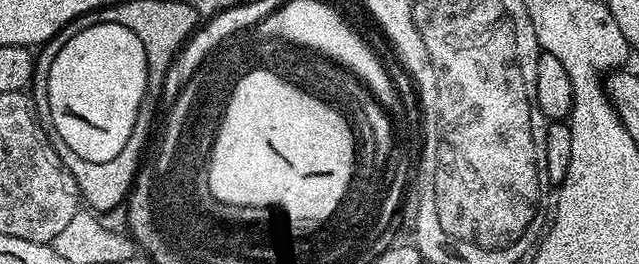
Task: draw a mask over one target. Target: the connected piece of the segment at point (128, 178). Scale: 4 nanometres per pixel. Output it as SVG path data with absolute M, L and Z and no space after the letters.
M37 52L35 54L34 73L31 79L30 96L35 105L35 115L38 119L38 124L42 131L45 132L46 139L57 150L61 163L72 173L73 179L77 183L79 196L85 202L87 200L91 204L88 205L93 210L101 213L123 204L129 196L136 174L139 172L139 155L143 151L144 146L146 146L148 139L143 135L138 135L138 133L130 133L128 141L124 143L124 148L120 149L120 153L112 158L111 161L85 161L78 153L73 153L72 149L65 144L64 139L60 137L60 133L56 130L55 121L52 120L51 106L48 105L47 101L48 73L50 72L51 65L42 63L42 57Z

